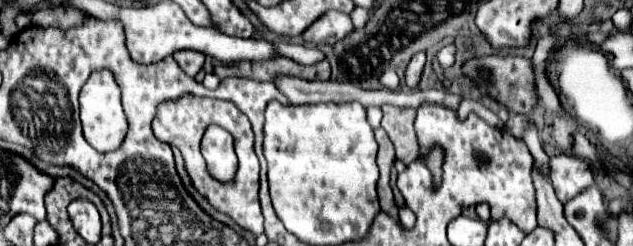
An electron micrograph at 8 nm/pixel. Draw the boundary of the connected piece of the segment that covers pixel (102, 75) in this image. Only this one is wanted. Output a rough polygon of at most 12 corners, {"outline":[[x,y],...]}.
{"outline":[[107,70],[81,90],[83,134],[99,152],[127,134],[121,92]]}

